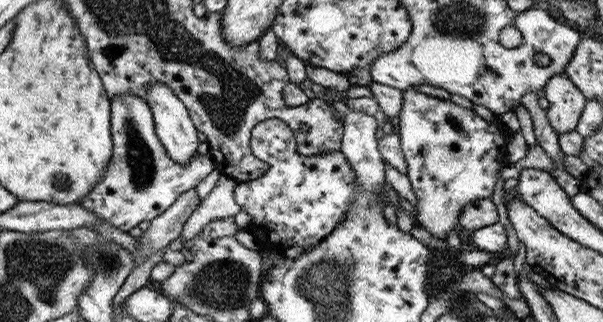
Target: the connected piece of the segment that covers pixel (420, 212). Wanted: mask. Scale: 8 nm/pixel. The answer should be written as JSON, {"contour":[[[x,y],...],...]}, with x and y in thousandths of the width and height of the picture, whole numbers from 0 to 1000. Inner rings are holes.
{"contour":[[[687,273],[665,286],[665,335],[653,382],[675,512],[672,540],[687,606],[692,606],[692,624],[683,634],[688,661],[687,696],[736,745],[740,727],[761,696],[758,674],[773,630],[813,615],[828,525],[839,506],[826,497],[826,472],[836,466],[842,441],[841,416],[826,385],[806,382],[779,335],[766,335],[746,311],[716,301]]]}

